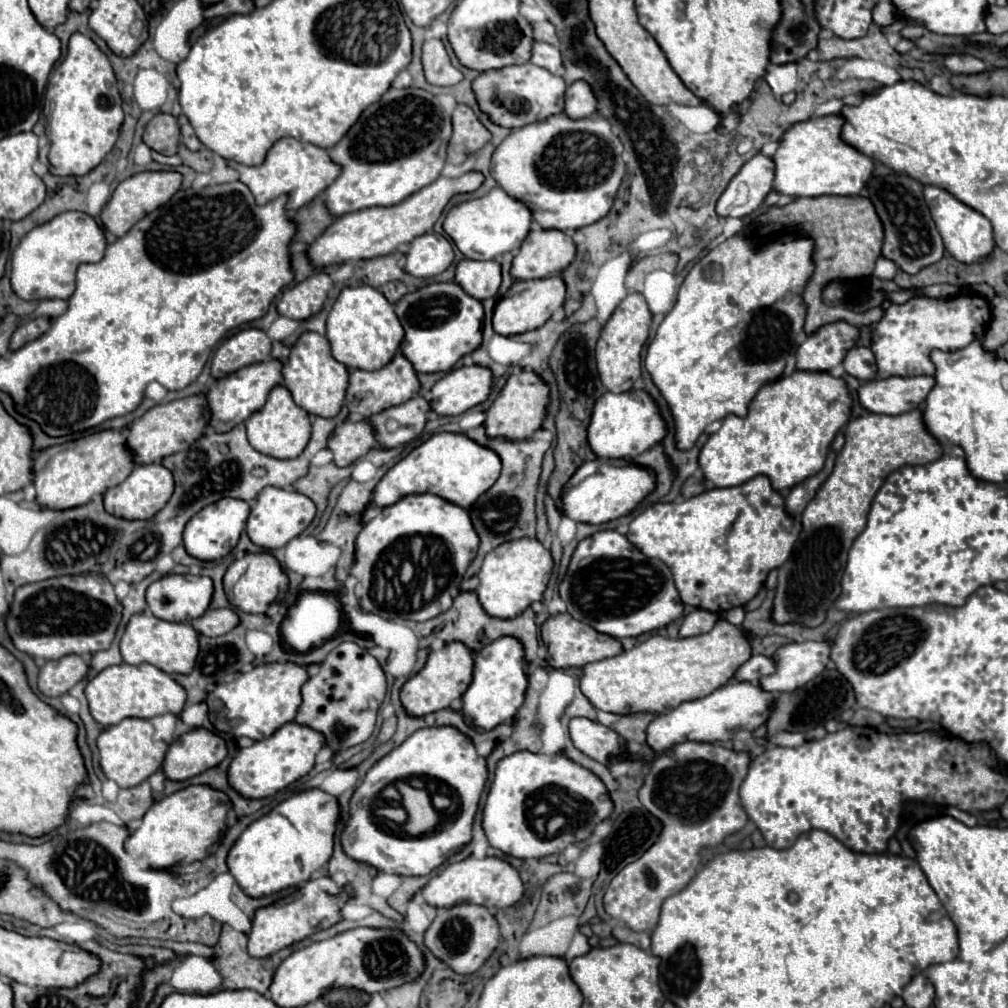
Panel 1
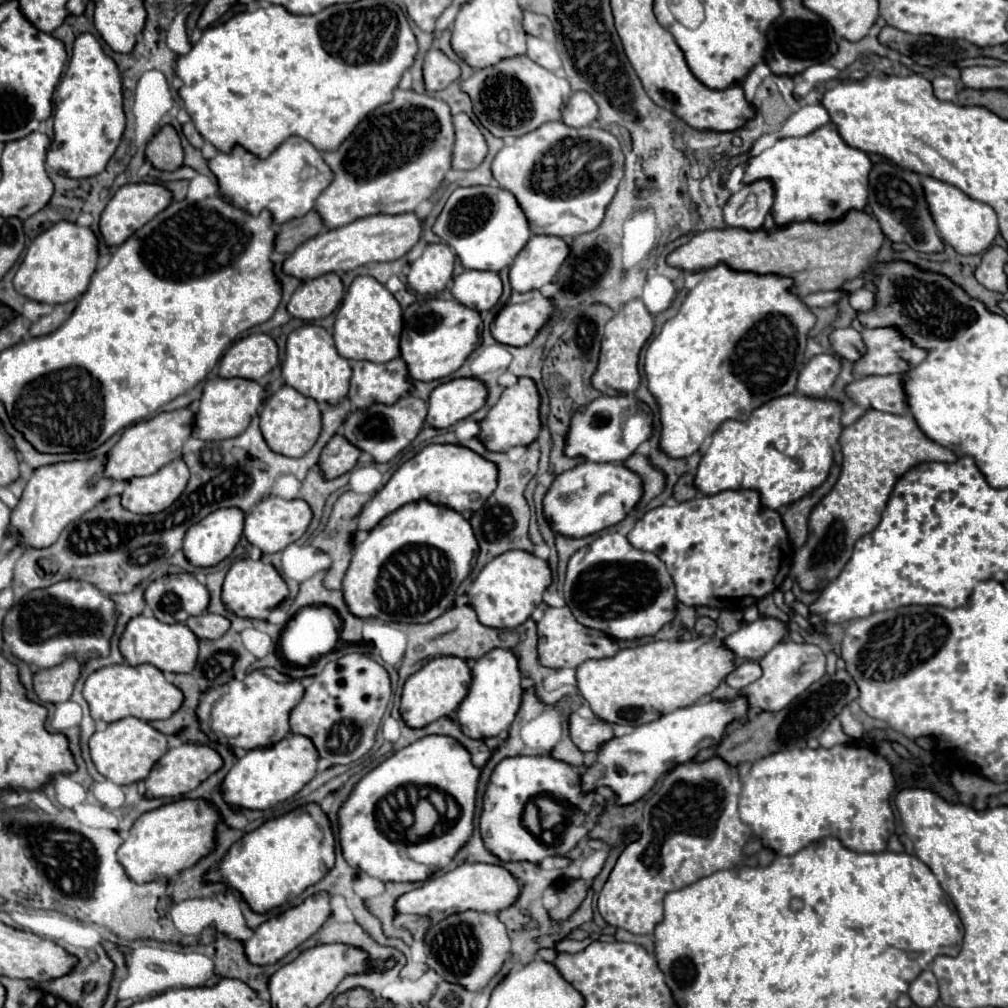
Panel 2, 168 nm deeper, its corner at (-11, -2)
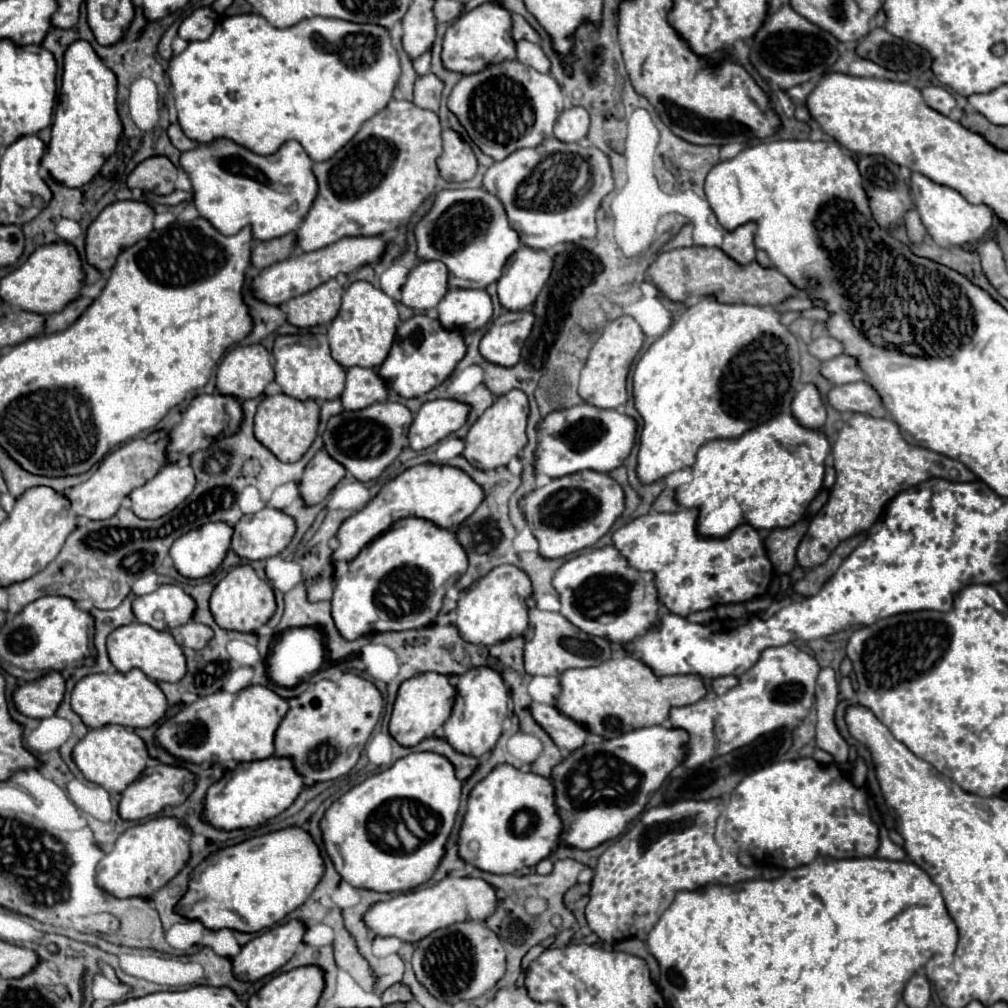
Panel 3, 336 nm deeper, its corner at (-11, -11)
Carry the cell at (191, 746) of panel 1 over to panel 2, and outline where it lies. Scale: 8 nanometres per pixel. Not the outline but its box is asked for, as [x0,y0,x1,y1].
[145,743,223,797]

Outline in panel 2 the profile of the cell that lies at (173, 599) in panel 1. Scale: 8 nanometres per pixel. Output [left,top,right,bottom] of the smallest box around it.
[145,573,211,623]

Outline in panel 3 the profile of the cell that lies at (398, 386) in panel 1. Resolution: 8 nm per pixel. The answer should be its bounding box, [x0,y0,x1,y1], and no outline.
[341,368,387,410]

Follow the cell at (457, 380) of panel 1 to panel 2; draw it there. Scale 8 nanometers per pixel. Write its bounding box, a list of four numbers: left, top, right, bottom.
[427,377,487,429]

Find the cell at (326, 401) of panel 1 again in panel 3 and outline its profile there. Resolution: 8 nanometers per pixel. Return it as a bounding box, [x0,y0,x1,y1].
[273,334,345,400]

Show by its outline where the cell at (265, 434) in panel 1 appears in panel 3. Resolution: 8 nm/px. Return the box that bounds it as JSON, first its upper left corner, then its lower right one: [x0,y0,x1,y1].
[255,394,319,462]

